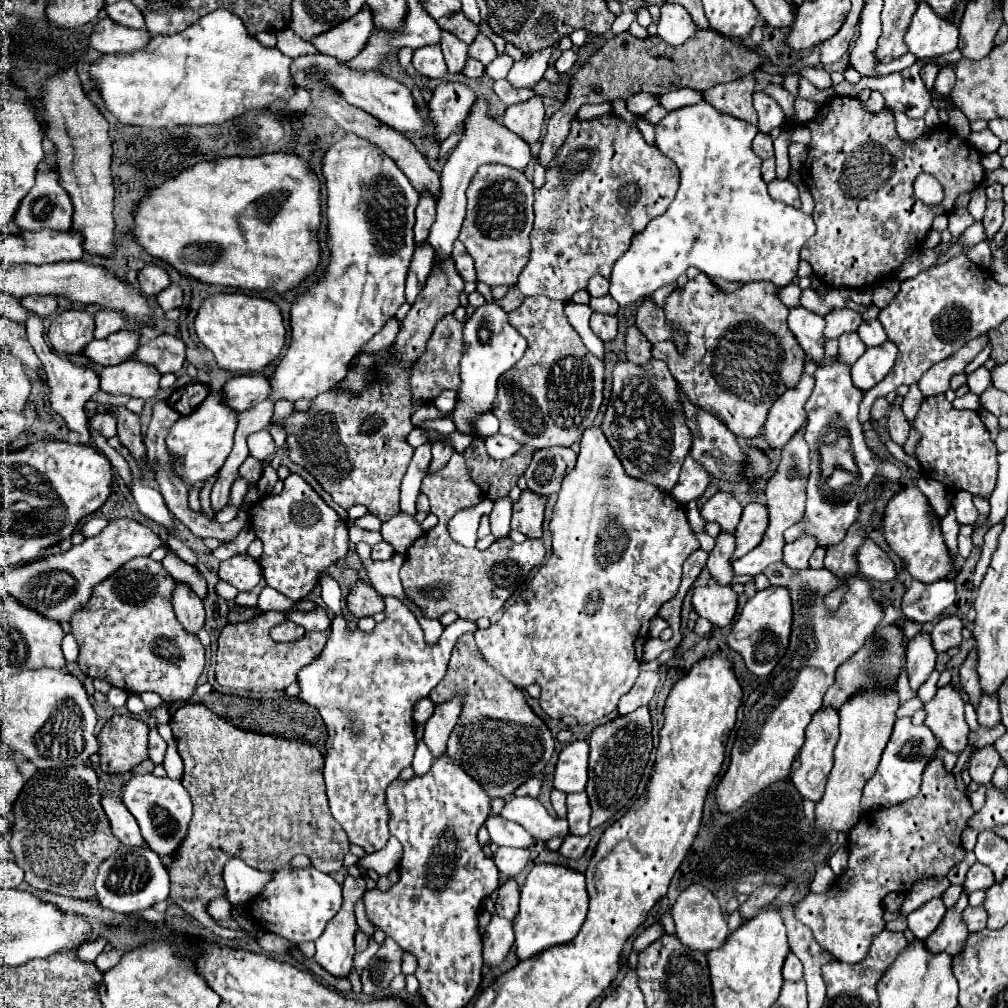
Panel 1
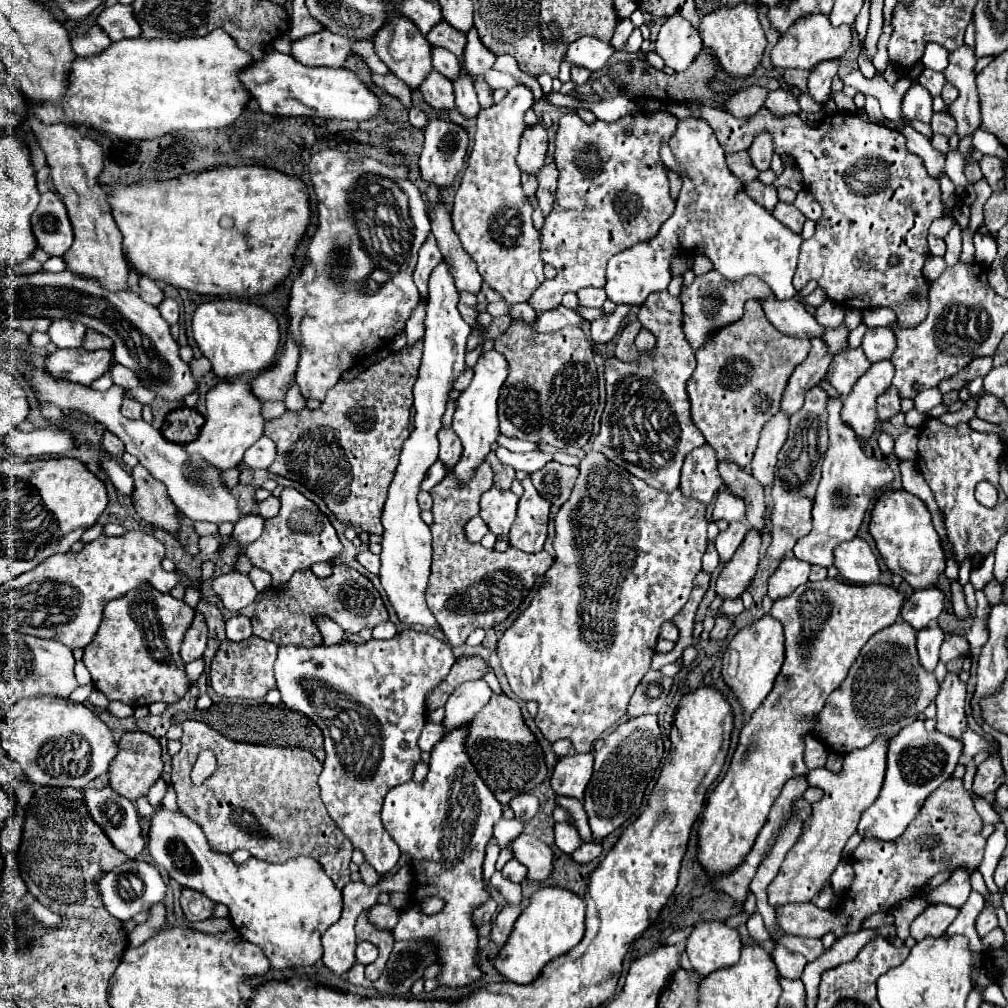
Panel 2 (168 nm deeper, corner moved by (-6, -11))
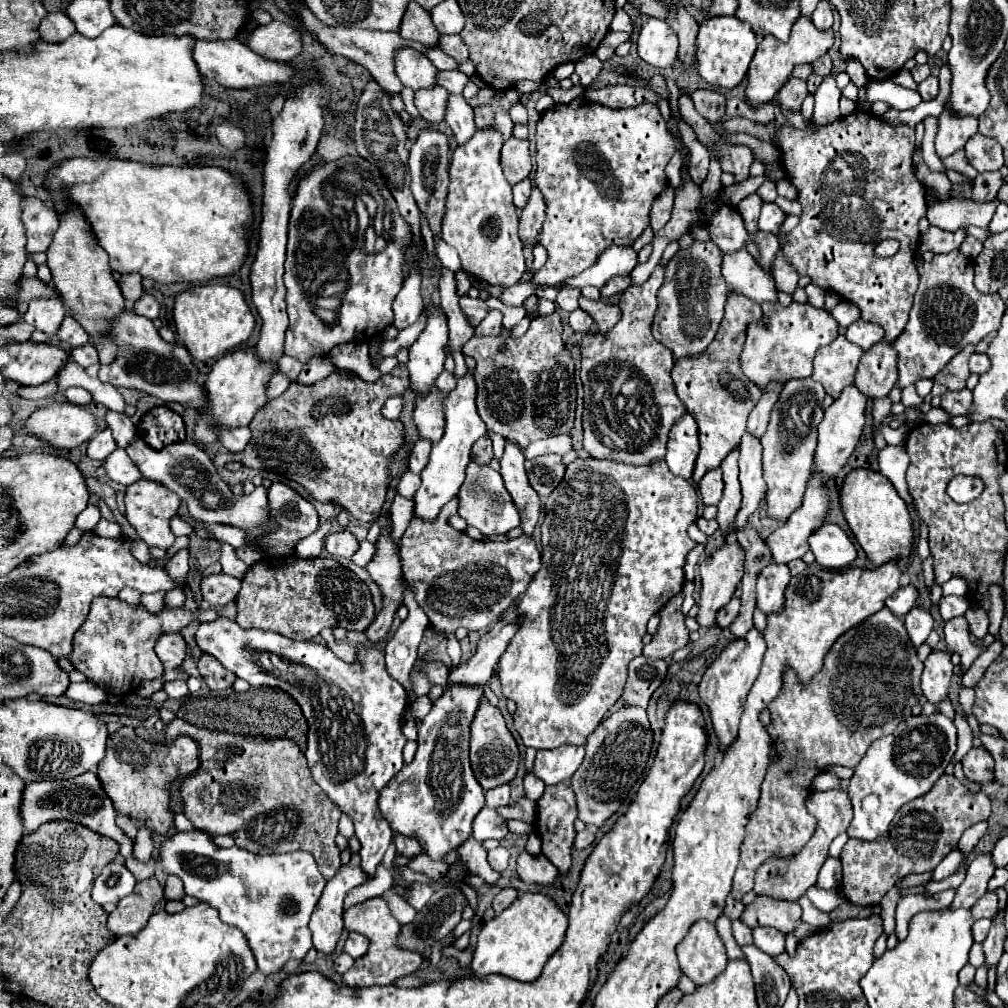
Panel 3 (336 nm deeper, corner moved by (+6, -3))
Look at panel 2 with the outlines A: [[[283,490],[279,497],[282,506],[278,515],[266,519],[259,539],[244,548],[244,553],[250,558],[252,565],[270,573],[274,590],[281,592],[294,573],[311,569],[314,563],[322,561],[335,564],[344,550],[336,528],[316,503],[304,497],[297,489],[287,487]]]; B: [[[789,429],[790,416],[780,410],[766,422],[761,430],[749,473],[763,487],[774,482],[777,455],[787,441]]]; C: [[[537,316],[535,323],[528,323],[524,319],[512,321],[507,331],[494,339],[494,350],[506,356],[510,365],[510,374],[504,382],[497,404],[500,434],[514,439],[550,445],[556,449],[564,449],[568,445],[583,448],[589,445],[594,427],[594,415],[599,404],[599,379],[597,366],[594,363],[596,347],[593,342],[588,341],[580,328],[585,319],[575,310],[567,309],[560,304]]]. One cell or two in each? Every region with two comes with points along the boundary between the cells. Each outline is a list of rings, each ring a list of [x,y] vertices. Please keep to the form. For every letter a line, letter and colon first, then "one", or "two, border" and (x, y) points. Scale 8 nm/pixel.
A: one
B: one
C: two, border (536, 322), (534, 325), (542, 331), (556, 330), (566, 325), (579, 326)

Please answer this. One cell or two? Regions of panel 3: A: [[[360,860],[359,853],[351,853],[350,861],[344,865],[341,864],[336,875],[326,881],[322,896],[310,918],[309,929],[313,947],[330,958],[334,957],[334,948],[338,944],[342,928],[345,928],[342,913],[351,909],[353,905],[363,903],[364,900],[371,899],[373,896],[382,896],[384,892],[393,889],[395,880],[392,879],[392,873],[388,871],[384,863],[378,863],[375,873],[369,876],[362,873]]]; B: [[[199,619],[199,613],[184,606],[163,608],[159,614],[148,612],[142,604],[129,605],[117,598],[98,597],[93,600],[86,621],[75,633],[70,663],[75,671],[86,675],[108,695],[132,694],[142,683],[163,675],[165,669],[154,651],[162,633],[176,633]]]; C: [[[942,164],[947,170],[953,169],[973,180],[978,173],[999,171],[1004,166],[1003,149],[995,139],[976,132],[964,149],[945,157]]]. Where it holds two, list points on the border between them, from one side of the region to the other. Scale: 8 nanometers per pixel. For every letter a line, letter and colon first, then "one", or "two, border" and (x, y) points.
A: two, border (370, 876), (345, 895), (342, 901), (343, 911)
B: one
C: two, border (964, 149), (966, 159), (979, 172)

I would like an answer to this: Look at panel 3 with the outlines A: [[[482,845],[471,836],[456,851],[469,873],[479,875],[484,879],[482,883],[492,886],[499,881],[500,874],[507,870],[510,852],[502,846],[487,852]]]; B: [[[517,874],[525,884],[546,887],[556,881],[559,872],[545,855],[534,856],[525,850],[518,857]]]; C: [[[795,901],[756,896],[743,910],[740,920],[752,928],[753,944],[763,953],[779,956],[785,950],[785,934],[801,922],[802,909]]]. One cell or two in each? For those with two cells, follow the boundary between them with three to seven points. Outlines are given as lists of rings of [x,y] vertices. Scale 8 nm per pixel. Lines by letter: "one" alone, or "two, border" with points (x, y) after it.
A: two, border (487, 852), (486, 860), (500, 873)
B: one
C: two, border (752, 929), (759, 925), (764, 925), (774, 927), (784, 934)

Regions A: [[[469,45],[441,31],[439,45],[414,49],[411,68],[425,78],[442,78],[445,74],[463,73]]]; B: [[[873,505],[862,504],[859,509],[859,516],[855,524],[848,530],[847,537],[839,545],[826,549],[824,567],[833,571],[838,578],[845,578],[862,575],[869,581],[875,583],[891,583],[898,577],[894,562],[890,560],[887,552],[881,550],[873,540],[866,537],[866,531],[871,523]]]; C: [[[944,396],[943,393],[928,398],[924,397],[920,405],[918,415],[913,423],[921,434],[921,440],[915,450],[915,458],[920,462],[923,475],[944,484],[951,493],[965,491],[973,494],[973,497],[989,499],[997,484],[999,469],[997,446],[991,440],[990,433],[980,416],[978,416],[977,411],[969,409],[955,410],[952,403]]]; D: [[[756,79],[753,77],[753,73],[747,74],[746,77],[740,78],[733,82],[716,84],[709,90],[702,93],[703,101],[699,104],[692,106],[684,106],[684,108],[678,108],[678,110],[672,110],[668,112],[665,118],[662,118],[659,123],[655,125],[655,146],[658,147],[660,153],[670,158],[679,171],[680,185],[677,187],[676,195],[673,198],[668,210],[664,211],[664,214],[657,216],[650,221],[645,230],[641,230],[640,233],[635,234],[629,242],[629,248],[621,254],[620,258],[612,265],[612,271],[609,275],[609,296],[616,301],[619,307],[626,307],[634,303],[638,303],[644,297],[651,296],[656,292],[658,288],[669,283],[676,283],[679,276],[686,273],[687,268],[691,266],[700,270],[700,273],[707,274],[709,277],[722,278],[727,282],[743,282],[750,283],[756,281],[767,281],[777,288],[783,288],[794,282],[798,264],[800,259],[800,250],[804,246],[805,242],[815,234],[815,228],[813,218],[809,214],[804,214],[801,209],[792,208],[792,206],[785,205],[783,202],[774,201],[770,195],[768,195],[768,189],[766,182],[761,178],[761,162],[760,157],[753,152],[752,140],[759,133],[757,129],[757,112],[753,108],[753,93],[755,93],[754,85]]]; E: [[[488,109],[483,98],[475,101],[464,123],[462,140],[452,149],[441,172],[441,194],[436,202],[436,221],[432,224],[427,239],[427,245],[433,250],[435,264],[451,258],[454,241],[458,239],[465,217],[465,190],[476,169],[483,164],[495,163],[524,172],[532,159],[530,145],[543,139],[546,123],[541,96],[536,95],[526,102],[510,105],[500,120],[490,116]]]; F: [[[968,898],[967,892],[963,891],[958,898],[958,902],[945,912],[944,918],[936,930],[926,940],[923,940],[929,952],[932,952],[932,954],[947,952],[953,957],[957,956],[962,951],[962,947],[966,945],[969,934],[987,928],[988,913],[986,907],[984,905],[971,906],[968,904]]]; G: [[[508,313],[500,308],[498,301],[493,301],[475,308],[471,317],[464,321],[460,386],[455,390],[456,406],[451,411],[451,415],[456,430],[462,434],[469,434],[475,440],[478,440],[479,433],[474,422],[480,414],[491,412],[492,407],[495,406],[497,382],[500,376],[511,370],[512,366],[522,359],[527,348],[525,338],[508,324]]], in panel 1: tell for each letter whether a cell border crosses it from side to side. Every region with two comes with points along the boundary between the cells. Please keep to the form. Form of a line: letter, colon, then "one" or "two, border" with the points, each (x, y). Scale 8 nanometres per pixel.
A: two, border (439, 45), (444, 59), (447, 72)
B: two, border (865, 536), (854, 553), (856, 569), (859, 574)
C: one
D: two, border (703, 101), (707, 101), (720, 113), (738, 117), (756, 126)
E: two, border (499, 120), (514, 133), (529, 145)
F: two, border (969, 905), (962, 912), (962, 921), (971, 932)
G: one

